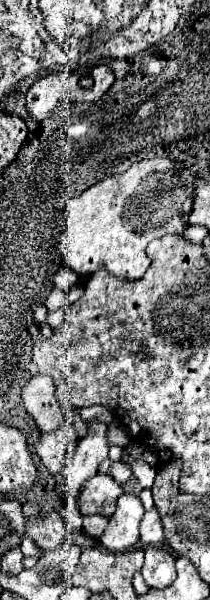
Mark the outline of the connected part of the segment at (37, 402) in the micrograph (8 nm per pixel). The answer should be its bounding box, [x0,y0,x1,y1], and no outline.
[21,373,67,433]

